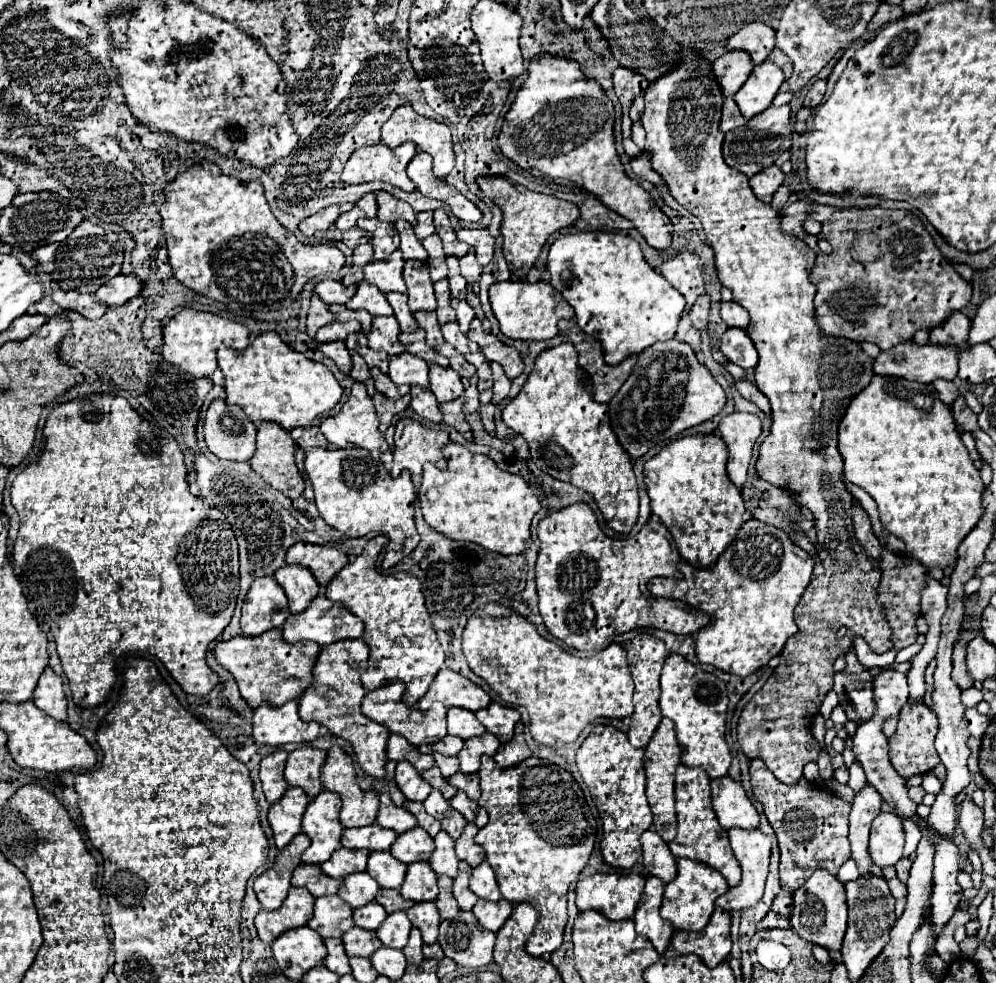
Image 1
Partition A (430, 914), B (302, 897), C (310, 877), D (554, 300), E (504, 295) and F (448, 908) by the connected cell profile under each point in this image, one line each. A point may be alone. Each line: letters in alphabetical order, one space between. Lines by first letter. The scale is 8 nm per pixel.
A
B
C
D E
F

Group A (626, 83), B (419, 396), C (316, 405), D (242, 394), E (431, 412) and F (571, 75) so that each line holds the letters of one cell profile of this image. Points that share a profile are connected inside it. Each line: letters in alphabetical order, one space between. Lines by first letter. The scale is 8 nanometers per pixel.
A
B E
C D
F

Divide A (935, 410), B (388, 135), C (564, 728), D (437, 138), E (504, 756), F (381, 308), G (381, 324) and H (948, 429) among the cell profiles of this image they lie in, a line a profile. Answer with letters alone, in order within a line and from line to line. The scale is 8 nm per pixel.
A H
B D
C
E
F
G

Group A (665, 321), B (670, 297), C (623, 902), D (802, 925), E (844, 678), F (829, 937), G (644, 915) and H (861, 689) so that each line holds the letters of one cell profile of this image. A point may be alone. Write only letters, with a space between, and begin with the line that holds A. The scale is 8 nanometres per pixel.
A B
C
D F
E H
G

